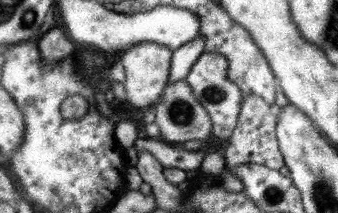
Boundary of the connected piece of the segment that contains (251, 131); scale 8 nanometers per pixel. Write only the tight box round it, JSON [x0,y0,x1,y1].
[223,95,285,172]

